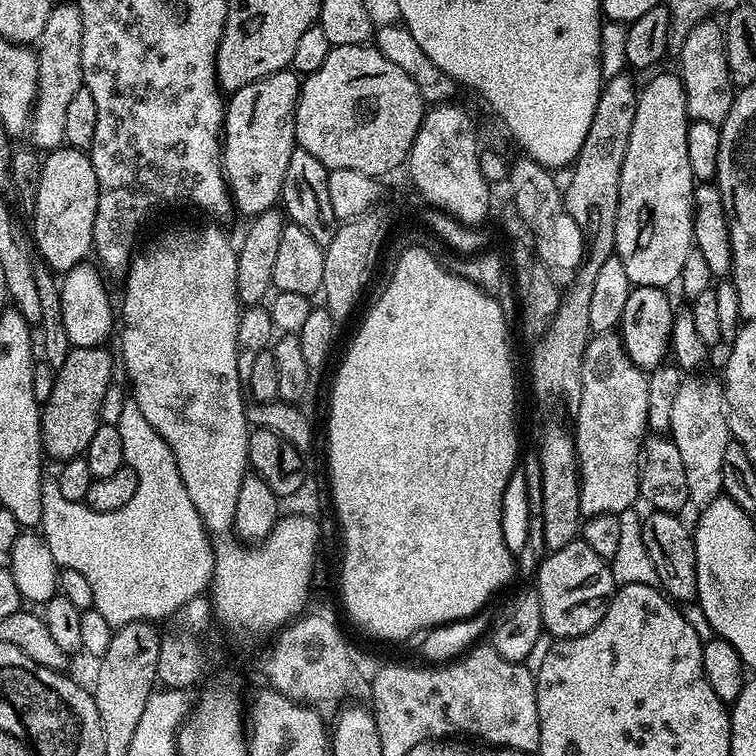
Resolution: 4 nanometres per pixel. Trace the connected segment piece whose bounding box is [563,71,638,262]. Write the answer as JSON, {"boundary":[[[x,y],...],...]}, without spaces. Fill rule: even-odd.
{"boundary":[[[627,71],[609,76],[603,81],[594,122],[586,136],[586,142],[571,169],[568,188],[563,189],[567,213],[583,230],[590,254],[601,261],[614,254],[616,243],[617,202],[620,200],[622,162],[626,162],[626,146],[630,146],[630,130],[634,126],[638,84],[628,77]]]}

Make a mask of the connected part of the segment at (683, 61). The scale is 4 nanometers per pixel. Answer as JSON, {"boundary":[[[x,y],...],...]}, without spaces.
{"boundary":[[[712,18],[701,20],[688,32],[683,33],[678,75],[686,90],[689,117],[720,126],[730,114],[734,85],[726,56],[724,30],[719,23],[716,25],[716,22]]]}

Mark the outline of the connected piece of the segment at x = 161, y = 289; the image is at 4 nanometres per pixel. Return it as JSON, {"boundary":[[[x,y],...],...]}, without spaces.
{"boundary":[[[219,223],[200,224],[197,228],[172,228],[161,236],[156,236],[148,245],[141,247],[133,255],[128,266],[124,284],[124,329],[120,332],[120,352],[124,355],[124,368],[132,379],[131,395],[138,402],[142,414],[158,434],[170,446],[174,458],[178,462],[178,474],[182,474],[182,482],[186,486],[186,494],[190,494],[190,502],[202,518],[205,528],[213,537],[219,538],[233,531],[234,510],[238,506],[238,486],[244,481],[248,462],[248,433],[250,424],[244,421],[244,400],[246,392],[238,374],[238,322],[242,305],[236,297],[236,258],[238,255],[234,244],[228,241],[228,236],[219,228]]]}

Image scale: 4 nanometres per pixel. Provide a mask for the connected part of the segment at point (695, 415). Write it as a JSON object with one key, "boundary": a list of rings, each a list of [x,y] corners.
{"boundary":[[[719,379],[681,383],[674,410],[670,410],[670,424],[670,438],[682,454],[682,466],[686,466],[688,499],[693,505],[706,505],[721,495],[722,458],[730,439],[723,383]]]}

